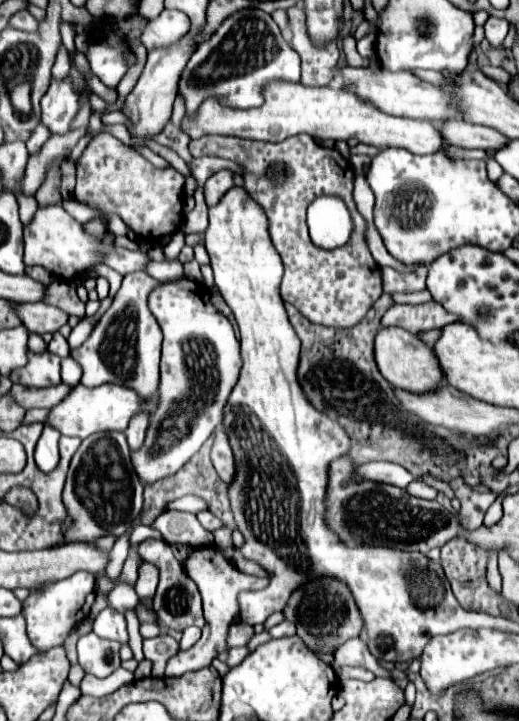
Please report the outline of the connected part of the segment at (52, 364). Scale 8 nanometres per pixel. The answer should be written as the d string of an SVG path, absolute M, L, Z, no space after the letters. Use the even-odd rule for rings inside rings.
M48 350L44 354L28 352L28 364L10 374L10 380L30 388L46 388L60 384L60 358L52 356Z

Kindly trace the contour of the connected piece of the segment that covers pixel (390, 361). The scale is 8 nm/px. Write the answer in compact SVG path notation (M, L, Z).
M380 328L376 334L376 364L382 376L400 390L420 394L420 392L436 392L440 384L446 380L446 374L434 354L434 350L424 344L418 336L402 330L402 328Z

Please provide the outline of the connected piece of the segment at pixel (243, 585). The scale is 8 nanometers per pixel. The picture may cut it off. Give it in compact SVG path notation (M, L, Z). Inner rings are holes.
M192 550L188 560L186 560L186 570L188 570L188 576L196 582L196 586L202 594L206 626L202 630L202 638L190 650L180 650L176 656L172 656L168 660L168 666L166 666L166 676L168 678L176 678L176 676L182 676L186 672L210 666L210 662L216 658L216 654L226 650L228 628L238 618L238 600L236 600L238 592L242 592L242 590L260 590L268 584L268 578L258 578L258 576L252 576L252 574L244 574L230 560L226 560L218 552L210 552L210 550Z

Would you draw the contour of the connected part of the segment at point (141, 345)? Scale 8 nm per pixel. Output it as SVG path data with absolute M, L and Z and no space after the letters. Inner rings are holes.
M132 272L124 276L112 306L96 322L88 340L80 348L74 348L70 352L70 356L78 360L78 364L84 370L80 384L88 388L100 386L102 382L124 384L140 392L142 398L158 390L158 380L160 380L158 362L161 357L162 331L156 318L148 312L148 304L146 304L152 284L158 284L158 282L144 272Z

